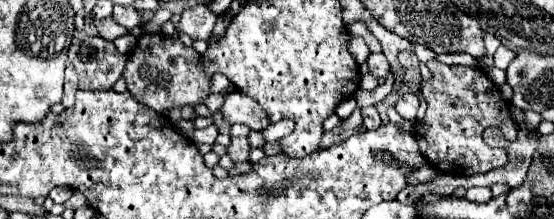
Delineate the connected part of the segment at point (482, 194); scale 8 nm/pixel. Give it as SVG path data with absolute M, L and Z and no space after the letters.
M467 188L463 198L465 198L465 200L485 202L485 200L491 200L491 192L489 192L489 188Z

